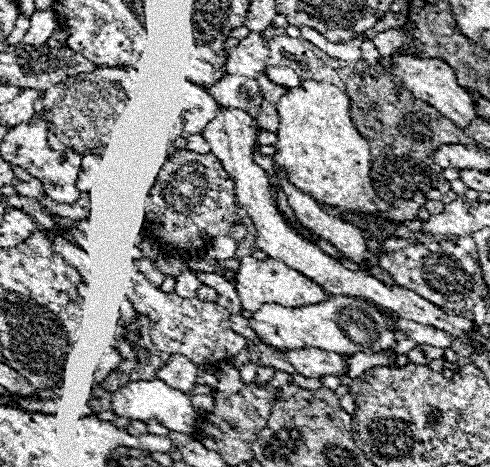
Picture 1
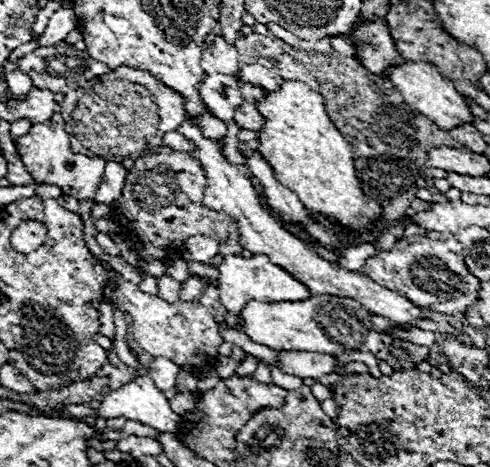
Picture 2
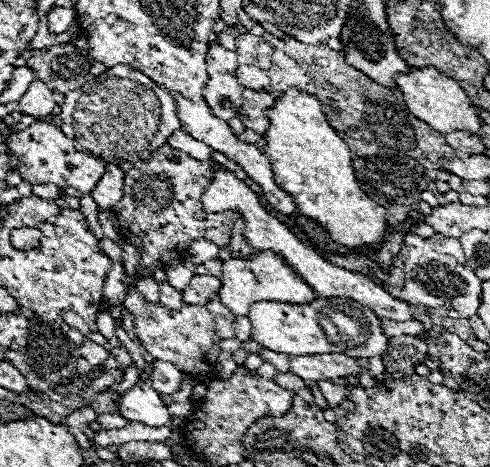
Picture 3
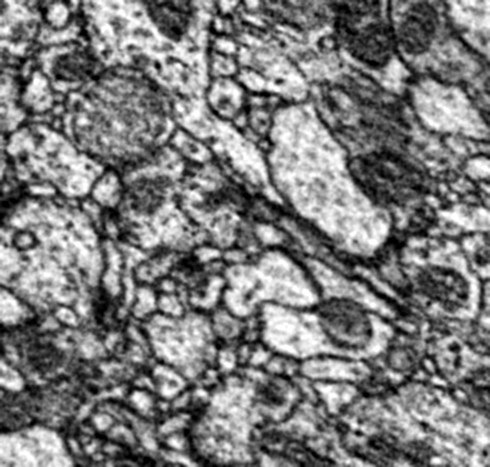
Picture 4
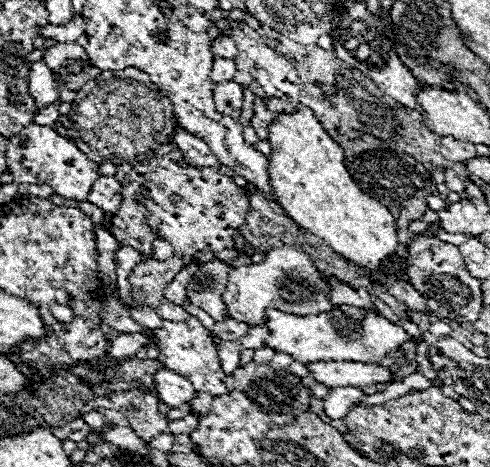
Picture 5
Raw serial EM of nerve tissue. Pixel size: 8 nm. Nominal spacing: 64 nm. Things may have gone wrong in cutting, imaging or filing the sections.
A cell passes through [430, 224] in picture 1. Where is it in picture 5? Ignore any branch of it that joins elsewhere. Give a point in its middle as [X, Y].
[474, 217]

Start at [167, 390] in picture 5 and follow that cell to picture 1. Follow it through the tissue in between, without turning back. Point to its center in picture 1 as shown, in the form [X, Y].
[181, 374]

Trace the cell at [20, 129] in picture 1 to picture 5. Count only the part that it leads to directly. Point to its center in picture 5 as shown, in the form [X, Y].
[38, 155]

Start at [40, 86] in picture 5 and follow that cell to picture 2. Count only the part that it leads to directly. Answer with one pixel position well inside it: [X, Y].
[38, 107]

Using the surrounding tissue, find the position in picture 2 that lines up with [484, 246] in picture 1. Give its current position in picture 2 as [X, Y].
[468, 244]

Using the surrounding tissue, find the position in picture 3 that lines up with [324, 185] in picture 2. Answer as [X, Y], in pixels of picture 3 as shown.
[324, 185]

